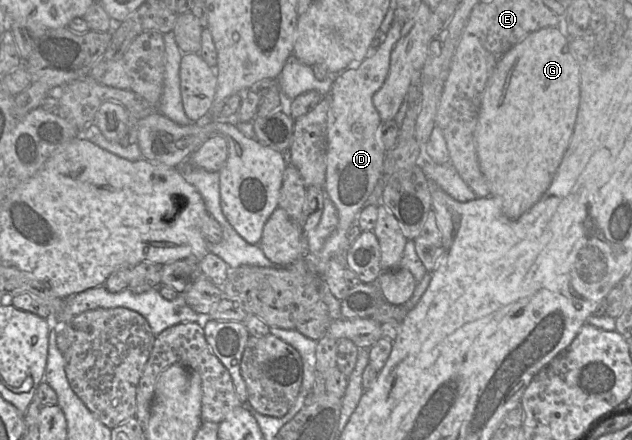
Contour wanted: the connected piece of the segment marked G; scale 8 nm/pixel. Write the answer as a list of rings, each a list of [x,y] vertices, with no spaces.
[[[557,26],[529,33],[497,62],[482,98],[476,148],[490,196],[502,199],[503,212],[509,219],[517,220],[527,213],[550,187],[574,133],[580,97],[580,69],[571,52],[569,37]]]

